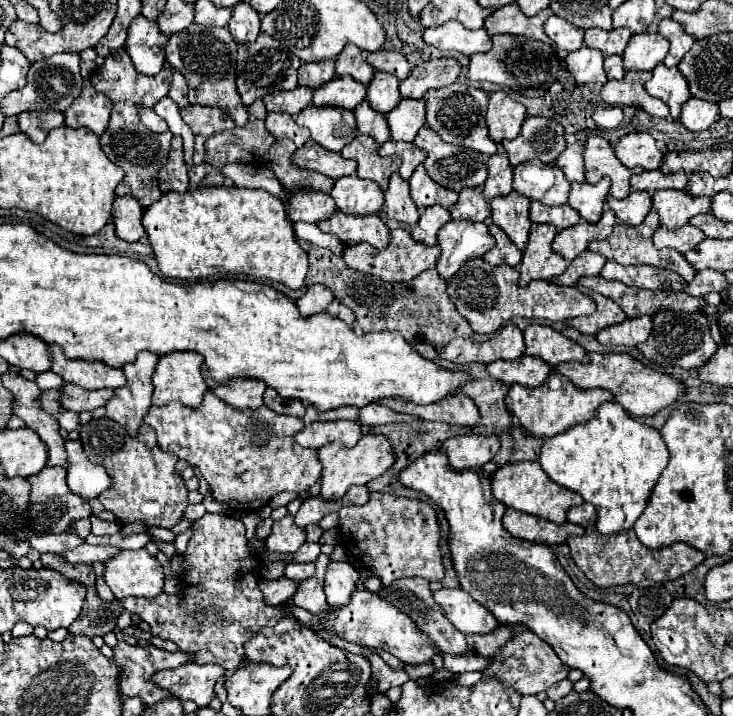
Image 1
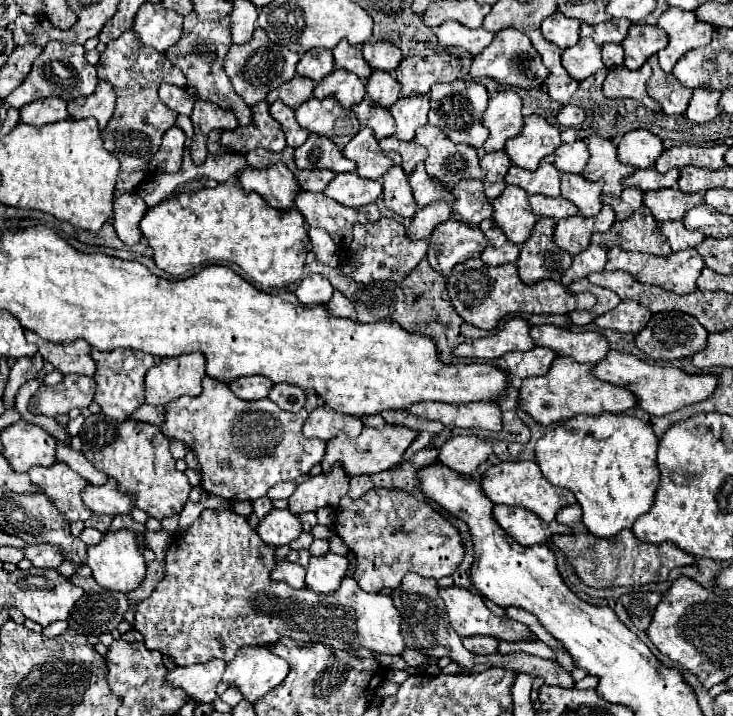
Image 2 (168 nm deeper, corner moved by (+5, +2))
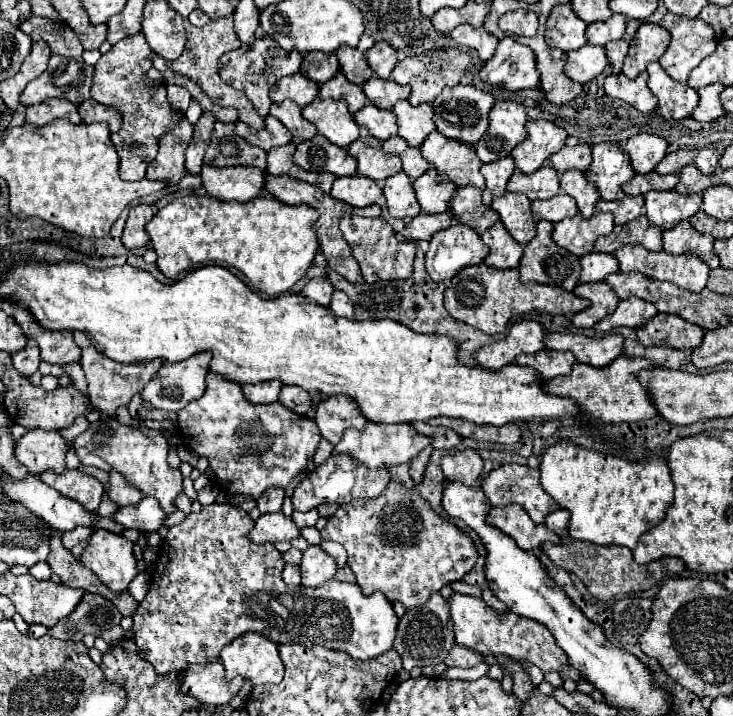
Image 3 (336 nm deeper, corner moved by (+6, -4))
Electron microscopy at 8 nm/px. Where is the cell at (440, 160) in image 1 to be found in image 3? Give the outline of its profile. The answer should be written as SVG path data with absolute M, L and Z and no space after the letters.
M433 131L421 145L421 153L455 185L475 185L479 189L485 187L485 179L479 175L479 167L483 163L477 157L473 145L457 143L439 131Z

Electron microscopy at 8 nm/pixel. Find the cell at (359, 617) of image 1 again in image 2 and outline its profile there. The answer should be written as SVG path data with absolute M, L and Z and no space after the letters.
M204 509L200 513L200 517L190 525L190 529L186 533L182 533L178 539L174 537L170 547L168 547L168 553L166 553L166 575L164 579L158 583L158 589L144 601L140 601L136 605L136 623L134 623L134 629L140 631L144 635L144 645L148 649L156 649L164 655L172 655L174 663L184 667L184 665L196 665L196 663L204 663L208 659L222 659L226 663L230 663L236 655L238 649L242 647L252 647L252 645L272 645L274 641L282 639L282 637L290 637L290 639L296 639L296 641L312 641L312 643L324 643L324 645L330 645L334 649L344 649L344 651L350 651L350 649L370 649L370 651L378 651L378 653L386 653L386 655L402 655L406 645L404 645L404 639L402 639L402 633L400 633L400 615L398 615L398 609L394 607L392 599L388 595L380 595L380 593L366 593L364 589L360 589L360 585L356 583L354 577L344 577L340 589L336 593L316 593L312 589L290 589L288 585L282 585L282 583L274 583L270 581L270 571L274 569L274 547L266 545L250 527L248 527L248 519L236 515L234 511L212 511L212 509Z

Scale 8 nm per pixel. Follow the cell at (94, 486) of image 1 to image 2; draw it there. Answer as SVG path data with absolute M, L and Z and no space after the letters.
M110 477L104 485L86 485L82 491L84 503L98 515L124 515L132 509L132 495L124 495L118 491L116 481Z

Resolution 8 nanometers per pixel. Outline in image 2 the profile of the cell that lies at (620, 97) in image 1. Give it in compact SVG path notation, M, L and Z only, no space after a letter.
M644 63L640 69L610 69L606 79L604 79L604 95L608 99L618 99L618 97L632 97L638 99L642 105L650 107L652 111L660 111L660 105L648 97L646 93L646 81L650 77L652 69L648 63Z

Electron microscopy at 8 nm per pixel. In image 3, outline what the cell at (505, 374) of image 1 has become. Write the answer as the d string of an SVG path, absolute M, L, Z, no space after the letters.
M541 349L535 355L519 355L517 357L519 365L533 367L547 381L561 377L561 375L569 375L575 361L577 359L569 351L551 351L551 349Z

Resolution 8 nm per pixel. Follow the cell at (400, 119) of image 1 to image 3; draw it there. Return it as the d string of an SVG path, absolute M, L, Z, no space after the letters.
M399 101L393 111L399 123L399 137L403 137L413 147L421 147L425 137L435 131L433 109L427 103L413 107L409 101Z

